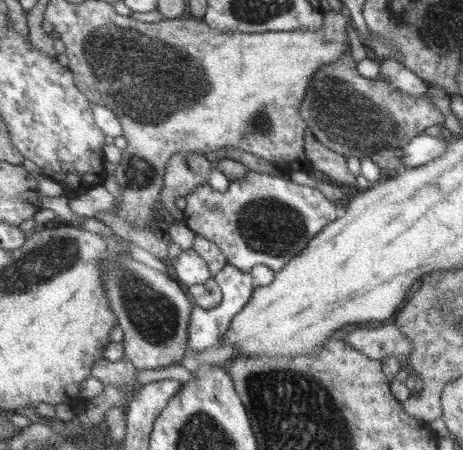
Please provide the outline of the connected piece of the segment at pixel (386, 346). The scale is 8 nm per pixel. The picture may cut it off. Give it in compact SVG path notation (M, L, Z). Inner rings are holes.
M383 324L373 326L357 325L344 334L344 341L360 350L366 357L383 361L394 356L404 365L413 351L412 340L409 340L396 325Z

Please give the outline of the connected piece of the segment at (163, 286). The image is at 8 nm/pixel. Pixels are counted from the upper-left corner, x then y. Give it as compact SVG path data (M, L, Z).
M127 254L100 260L100 269L112 312L115 312L124 331L124 356L140 371L182 364L188 354L190 300L180 288L180 283Z

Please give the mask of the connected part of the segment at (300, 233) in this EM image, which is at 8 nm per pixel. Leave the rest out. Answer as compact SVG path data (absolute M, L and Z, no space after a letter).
M249 171L246 178L230 182L225 192L220 192L208 182L200 184L186 196L186 207L179 213L182 222L195 234L216 243L227 258L227 264L235 265L244 272L251 272L256 264L266 264L275 273L287 266L292 258L302 252L307 244L338 219L338 204L330 201L320 190L310 186L296 184L285 176L270 176L267 173Z

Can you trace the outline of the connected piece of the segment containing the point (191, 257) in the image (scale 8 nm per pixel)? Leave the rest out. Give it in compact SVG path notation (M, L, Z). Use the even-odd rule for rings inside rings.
M193 248L182 250L173 263L167 261L167 264L174 267L178 280L186 286L204 284L212 279L210 265Z

